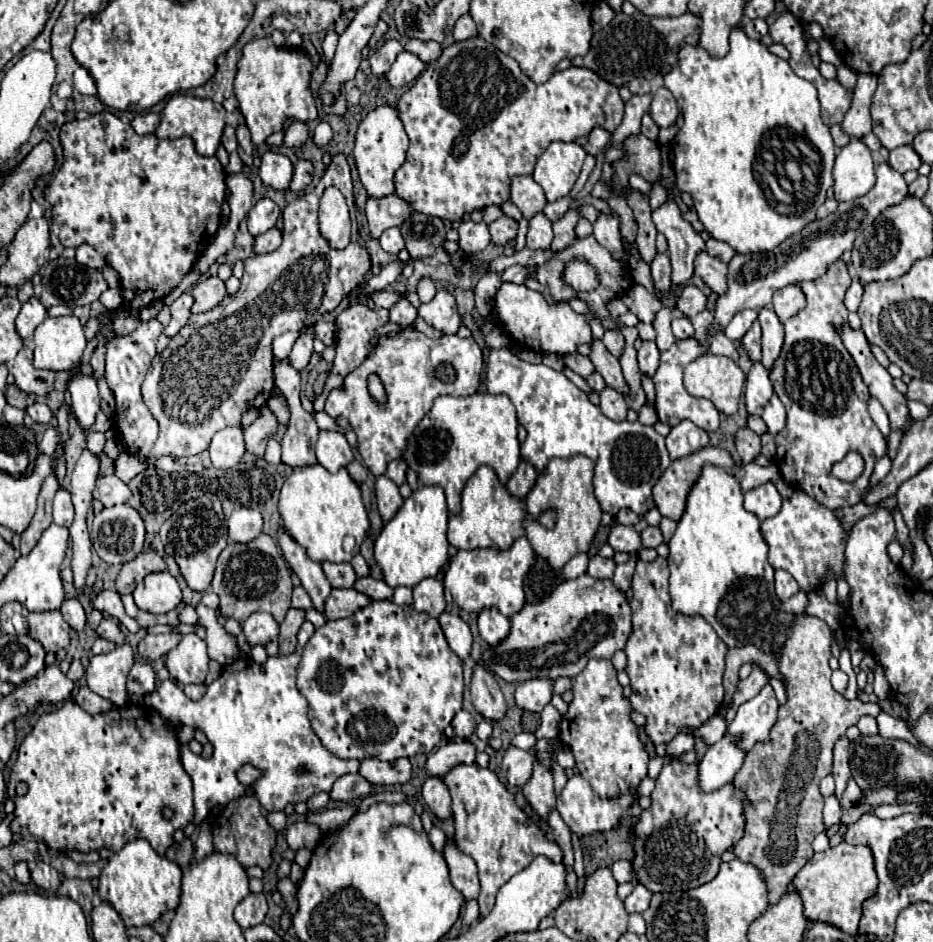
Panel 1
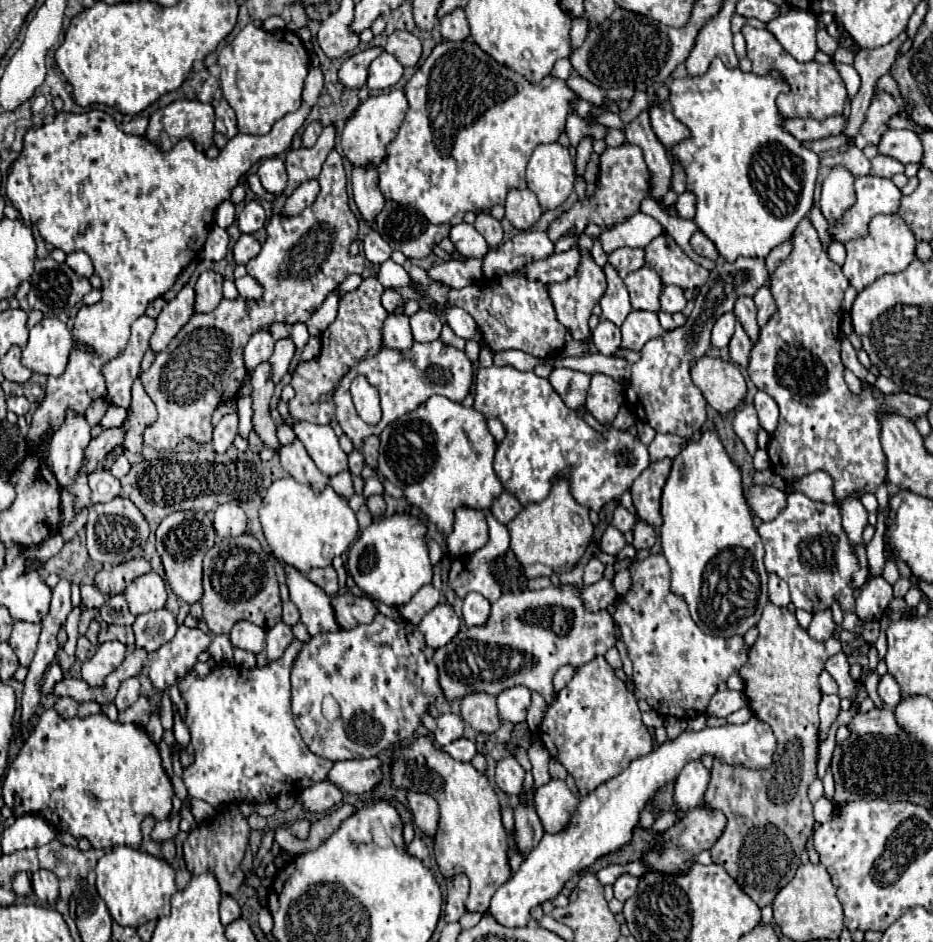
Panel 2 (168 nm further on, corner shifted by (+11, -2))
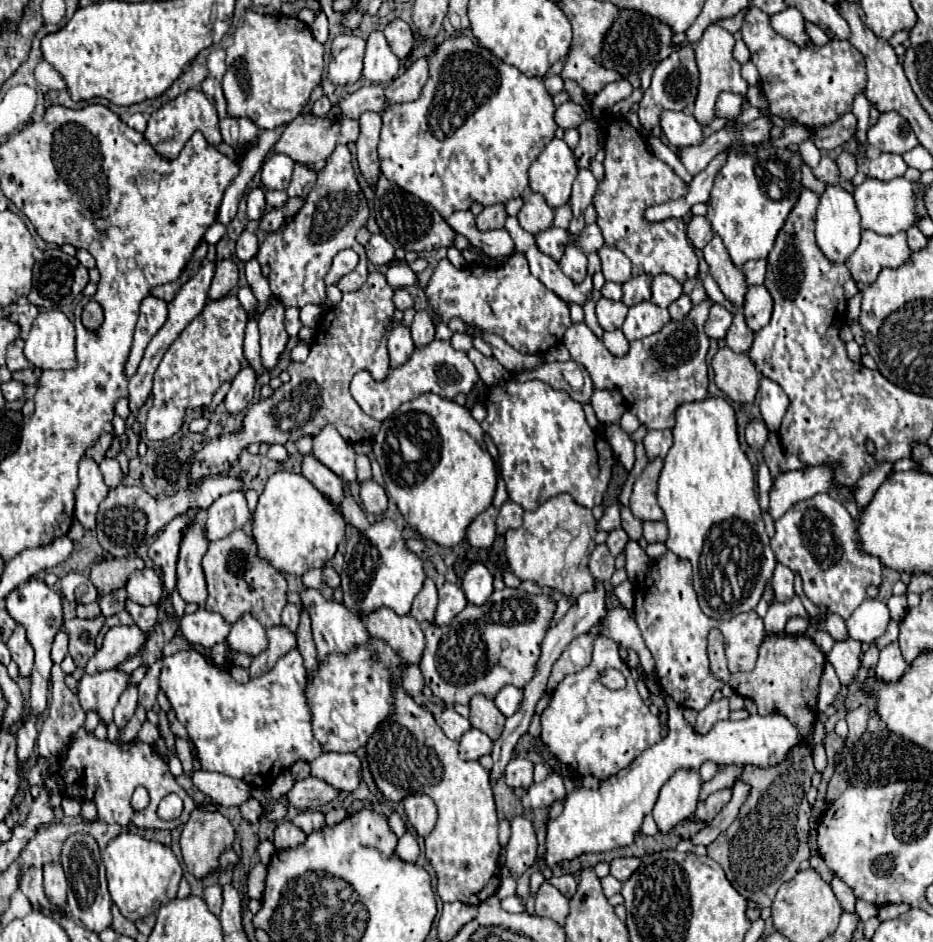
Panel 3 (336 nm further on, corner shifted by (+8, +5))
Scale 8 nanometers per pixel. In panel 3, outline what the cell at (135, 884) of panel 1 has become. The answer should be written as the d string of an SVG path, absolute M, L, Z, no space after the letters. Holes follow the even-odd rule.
M124 831L106 845L106 849L102 851L102 861L106 865L112 901L118 905L120 913L130 921L156 913L156 909L162 903L176 897L178 883L182 879L182 867L172 849L162 843L148 841L132 831Z

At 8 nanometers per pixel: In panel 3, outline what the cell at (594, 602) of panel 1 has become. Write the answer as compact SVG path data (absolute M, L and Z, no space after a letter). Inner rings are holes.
M504 587L502 591L494 591L484 607L472 607L468 603L468 607L460 615L456 615L456 619L448 627L436 627L430 623L424 625L426 647L422 653L420 671L424 675L426 685L446 705L468 705L472 695L476 693L494 699L496 693L508 683L516 687L528 685L536 673L538 659L542 653L540 647L548 633L554 611L556 611L556 601L550 595L538 593L532 597L522 589Z

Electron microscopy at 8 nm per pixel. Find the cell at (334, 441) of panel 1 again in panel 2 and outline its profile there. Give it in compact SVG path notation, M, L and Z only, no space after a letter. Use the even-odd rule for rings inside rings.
M283 400L277 402L277 410L281 418L285 418L287 424L293 424L293 430L297 438L303 442L307 454L315 462L315 466L325 474L325 476L337 476L339 472L347 470L347 454L341 450L337 434L333 432L331 426L317 426L309 422L299 422L295 424L293 418L287 412L287 404Z

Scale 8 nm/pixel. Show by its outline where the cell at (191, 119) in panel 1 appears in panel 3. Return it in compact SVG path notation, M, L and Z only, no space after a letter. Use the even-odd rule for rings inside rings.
M190 89L182 95L178 95L174 101L160 107L158 111L154 111L150 115L150 121L148 121L148 127L146 127L144 135L150 141L150 145L162 157L174 159L182 151L184 143L192 137L194 131L200 131L204 137L208 137L208 143L212 143L212 145L218 145L222 141L222 135L220 135L220 129L218 129L218 115L216 115L214 105L206 99L206 95L202 91Z

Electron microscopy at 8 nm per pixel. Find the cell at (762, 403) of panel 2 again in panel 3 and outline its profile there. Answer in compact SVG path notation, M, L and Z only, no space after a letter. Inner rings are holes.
M770 379L760 381L760 413L770 431L778 431L782 417L788 409L788 397L784 395L782 387Z

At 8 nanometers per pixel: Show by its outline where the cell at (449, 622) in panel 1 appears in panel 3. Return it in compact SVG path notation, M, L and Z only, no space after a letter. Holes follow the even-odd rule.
M444 583L438 591L438 607L436 607L436 617L432 623L438 627L448 625L460 611L464 611L466 603L468 601L458 585Z

